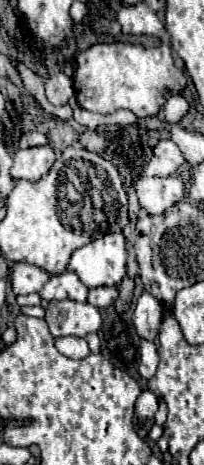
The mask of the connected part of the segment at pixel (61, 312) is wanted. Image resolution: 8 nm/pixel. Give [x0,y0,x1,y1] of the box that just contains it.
[46,299,102,337]

